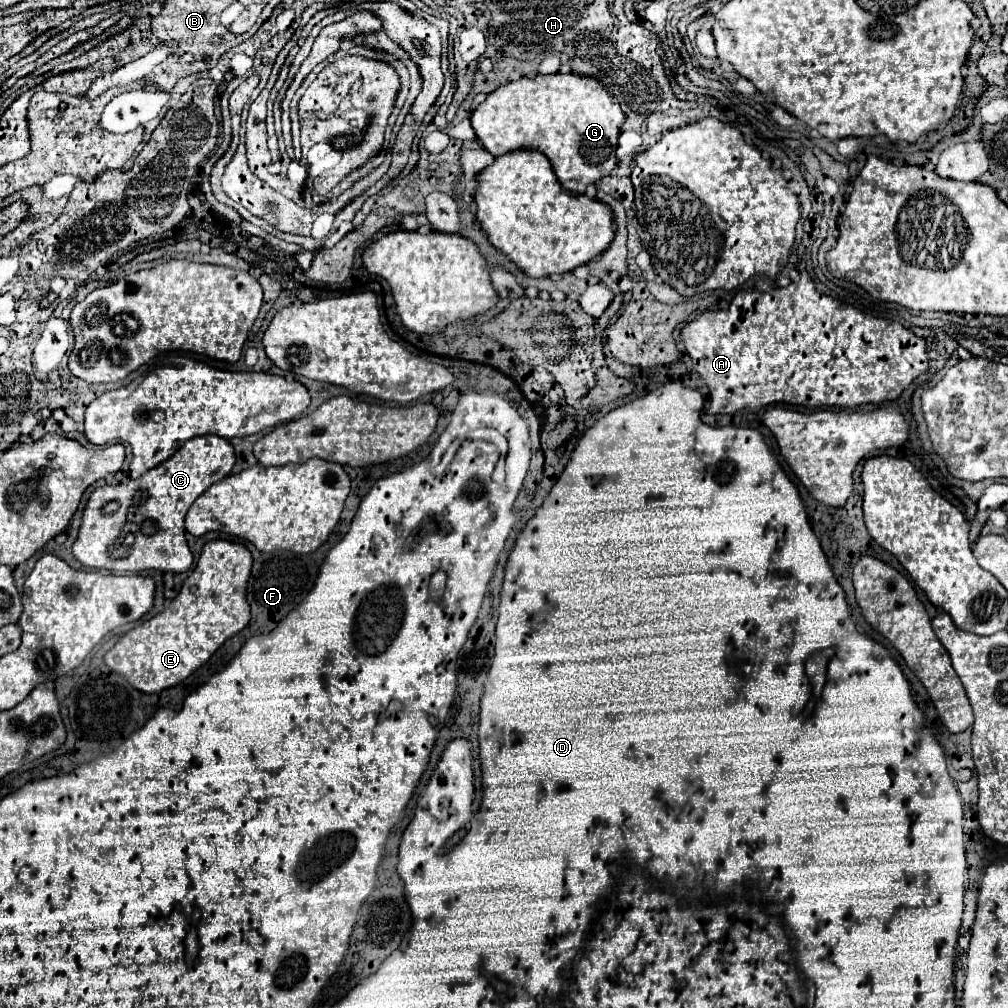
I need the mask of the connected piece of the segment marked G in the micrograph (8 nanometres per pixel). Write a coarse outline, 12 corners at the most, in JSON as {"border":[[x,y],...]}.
{"border":[[597,79],[511,81],[471,115],[493,157],[541,151],[579,195],[625,115]]}

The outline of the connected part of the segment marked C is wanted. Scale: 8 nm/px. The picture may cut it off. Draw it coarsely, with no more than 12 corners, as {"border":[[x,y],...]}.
{"border":[[201,435],[139,479],[95,489],[73,543],[85,567],[187,571],[183,519],[227,477]]}

